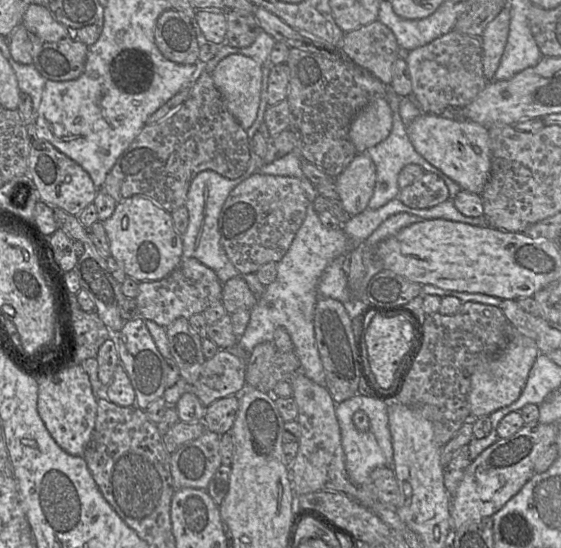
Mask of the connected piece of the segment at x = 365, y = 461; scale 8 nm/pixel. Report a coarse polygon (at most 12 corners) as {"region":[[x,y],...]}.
{"region":[[357,393],[336,404],[345,466],[356,485],[389,466],[354,413],[377,399]]}

